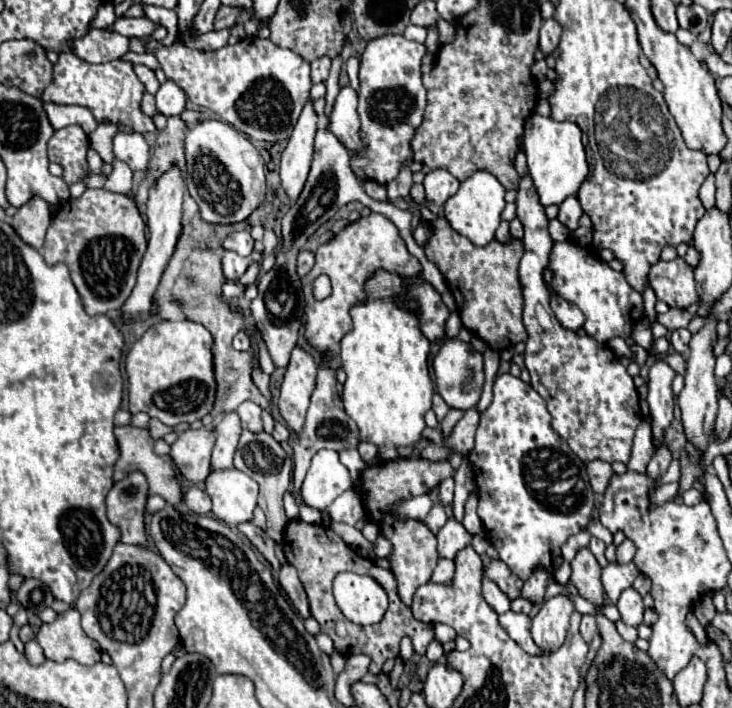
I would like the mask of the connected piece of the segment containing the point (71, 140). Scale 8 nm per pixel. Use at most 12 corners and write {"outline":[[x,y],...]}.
{"outline":[[78,125],[54,131],[48,159],[64,181],[88,173],[88,135]]}

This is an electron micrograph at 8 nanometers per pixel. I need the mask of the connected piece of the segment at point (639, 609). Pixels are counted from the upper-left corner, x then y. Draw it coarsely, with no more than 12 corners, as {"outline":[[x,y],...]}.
{"outline":[[630,587],[618,603],[626,625],[642,625],[642,597]]}

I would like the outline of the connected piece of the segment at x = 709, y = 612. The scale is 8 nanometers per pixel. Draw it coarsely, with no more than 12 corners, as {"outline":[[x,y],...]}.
{"outline":[[709,595],[701,597],[693,612],[702,626],[710,624],[716,609]]}

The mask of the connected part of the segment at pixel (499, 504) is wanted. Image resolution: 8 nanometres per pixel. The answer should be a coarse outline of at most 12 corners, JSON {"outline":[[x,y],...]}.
{"outline":[[494,381],[468,453],[522,581],[562,563],[594,491],[544,399]]}

